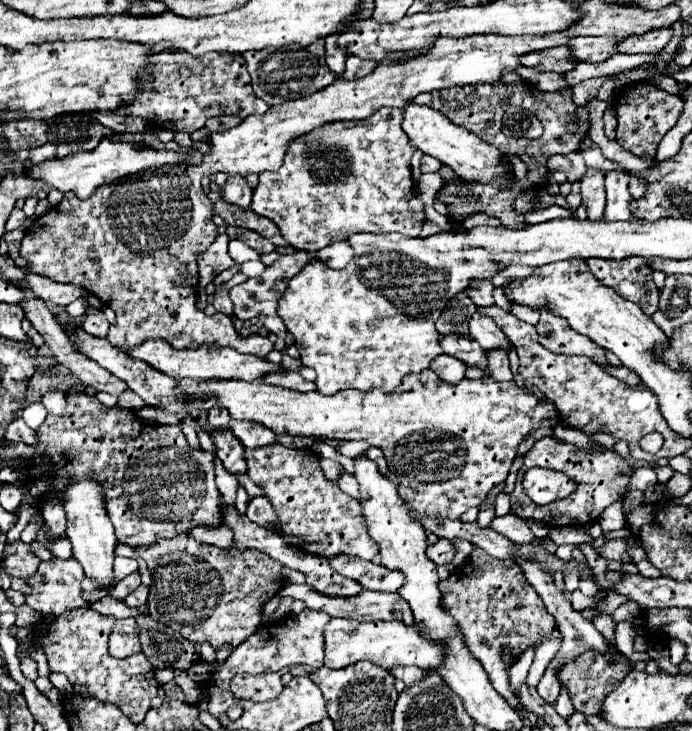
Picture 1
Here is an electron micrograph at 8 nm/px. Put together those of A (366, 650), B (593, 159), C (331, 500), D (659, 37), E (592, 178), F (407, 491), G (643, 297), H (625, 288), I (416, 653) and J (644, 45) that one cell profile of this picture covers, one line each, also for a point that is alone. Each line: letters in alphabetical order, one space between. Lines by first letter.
A I
B
C
D J
E
F
G H

